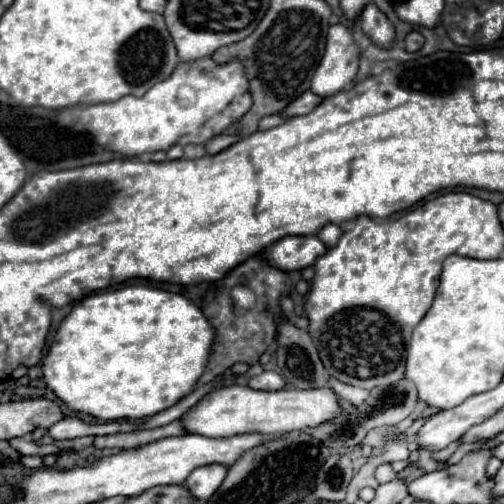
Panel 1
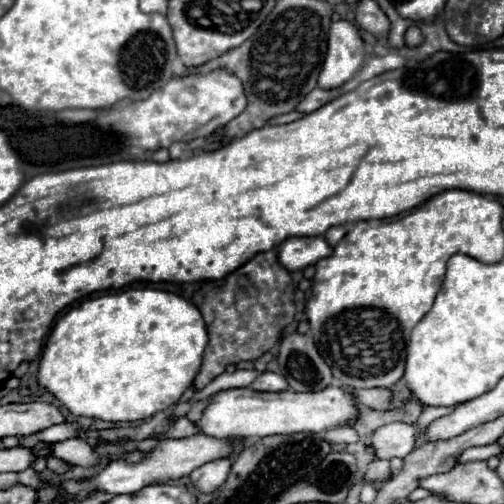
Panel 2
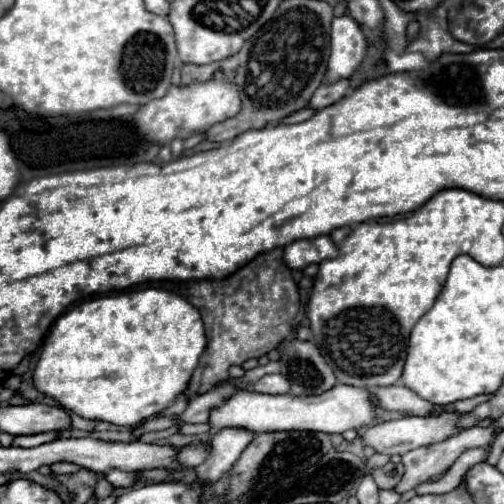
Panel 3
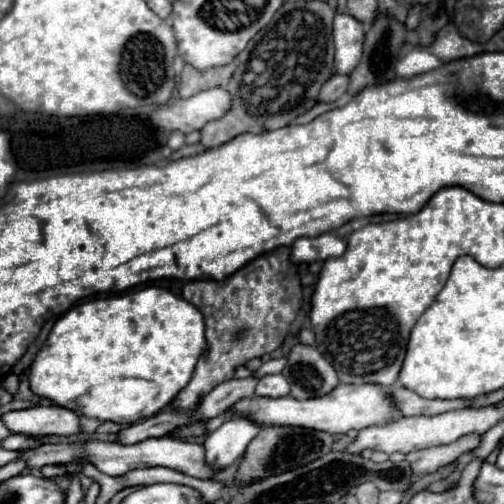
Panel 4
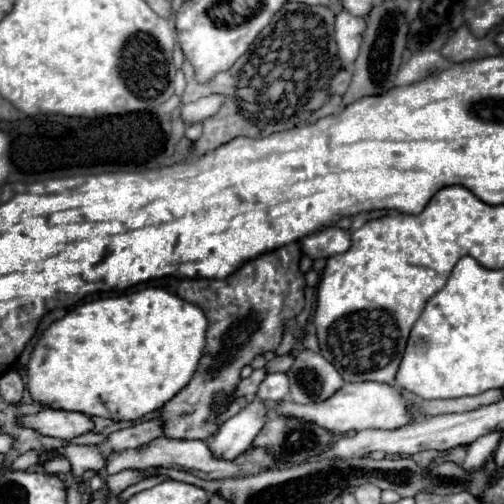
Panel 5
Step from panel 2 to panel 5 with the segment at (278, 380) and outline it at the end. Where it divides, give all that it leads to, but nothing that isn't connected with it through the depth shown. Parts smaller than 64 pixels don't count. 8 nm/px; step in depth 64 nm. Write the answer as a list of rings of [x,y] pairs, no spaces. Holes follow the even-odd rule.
[[[276,372],[276,374],[268,374],[262,380],[256,396],[262,402],[280,402],[280,400],[288,398],[288,392],[290,392],[290,388],[288,388],[288,376]]]

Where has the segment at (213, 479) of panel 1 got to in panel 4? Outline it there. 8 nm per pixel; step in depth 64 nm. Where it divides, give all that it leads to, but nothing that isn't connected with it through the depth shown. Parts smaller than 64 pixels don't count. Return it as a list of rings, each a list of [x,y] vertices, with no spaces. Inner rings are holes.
[[[240,416],[226,420],[216,432],[208,434],[204,442],[206,464],[216,470],[228,468],[238,458],[244,456],[246,446],[258,432],[260,432],[258,424],[252,424],[250,420],[244,420]]]

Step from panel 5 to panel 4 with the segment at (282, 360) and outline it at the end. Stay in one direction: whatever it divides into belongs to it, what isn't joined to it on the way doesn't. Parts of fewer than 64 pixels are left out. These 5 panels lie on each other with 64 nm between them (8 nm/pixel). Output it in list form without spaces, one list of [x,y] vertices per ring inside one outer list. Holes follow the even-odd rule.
[[[276,358],[276,360],[268,360],[268,362],[264,362],[252,376],[254,378],[262,378],[262,376],[268,376],[268,374],[280,374],[282,372],[282,368],[284,368],[284,364],[286,364],[286,360],[284,358]]]

